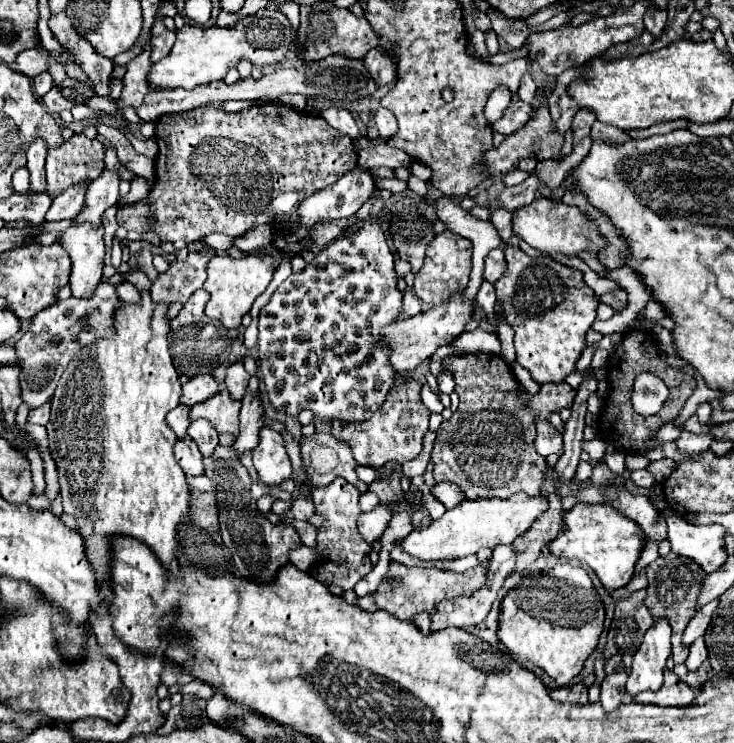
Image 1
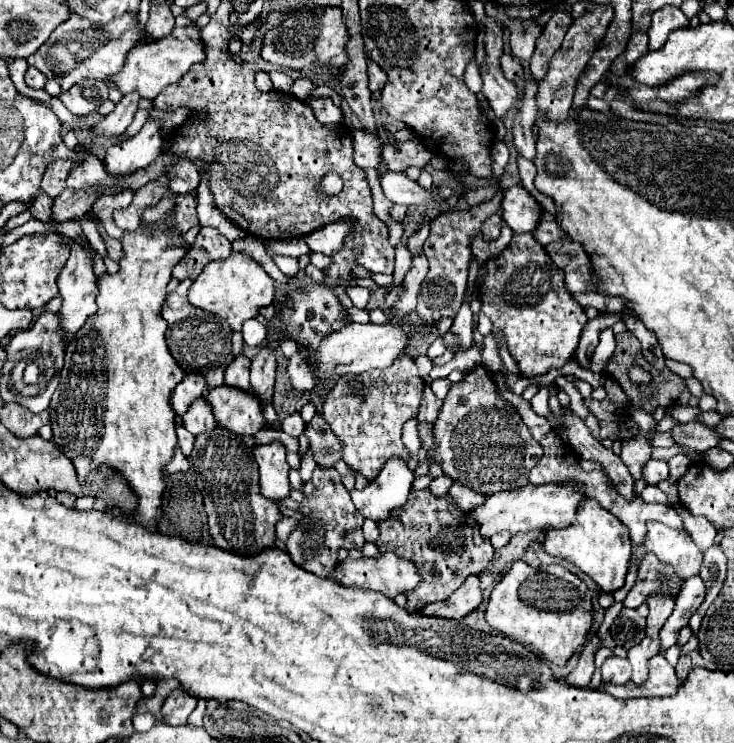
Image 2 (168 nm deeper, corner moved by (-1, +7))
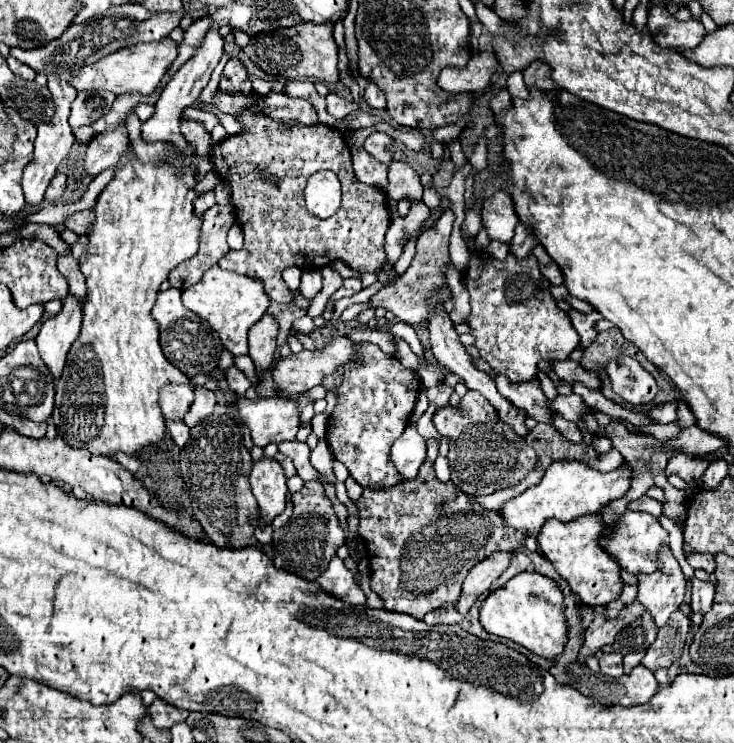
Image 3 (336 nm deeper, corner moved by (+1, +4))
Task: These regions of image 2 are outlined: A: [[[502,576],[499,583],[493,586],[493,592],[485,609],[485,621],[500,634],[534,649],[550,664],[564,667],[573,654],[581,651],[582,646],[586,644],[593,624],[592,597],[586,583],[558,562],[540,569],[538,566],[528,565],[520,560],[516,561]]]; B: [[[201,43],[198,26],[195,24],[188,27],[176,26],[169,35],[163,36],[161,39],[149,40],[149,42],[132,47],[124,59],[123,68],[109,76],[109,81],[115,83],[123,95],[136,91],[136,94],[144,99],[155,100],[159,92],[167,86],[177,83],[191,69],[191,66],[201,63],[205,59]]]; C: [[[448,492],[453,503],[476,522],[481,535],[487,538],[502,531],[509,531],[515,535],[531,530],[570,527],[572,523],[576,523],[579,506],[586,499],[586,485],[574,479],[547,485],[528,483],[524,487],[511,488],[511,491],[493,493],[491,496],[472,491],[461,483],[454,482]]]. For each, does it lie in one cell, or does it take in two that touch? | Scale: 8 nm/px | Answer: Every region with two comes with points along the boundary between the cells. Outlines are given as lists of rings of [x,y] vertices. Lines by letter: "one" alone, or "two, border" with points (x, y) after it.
A: one
B: one
C: two, border (487, 496), (482, 504), (466, 512)

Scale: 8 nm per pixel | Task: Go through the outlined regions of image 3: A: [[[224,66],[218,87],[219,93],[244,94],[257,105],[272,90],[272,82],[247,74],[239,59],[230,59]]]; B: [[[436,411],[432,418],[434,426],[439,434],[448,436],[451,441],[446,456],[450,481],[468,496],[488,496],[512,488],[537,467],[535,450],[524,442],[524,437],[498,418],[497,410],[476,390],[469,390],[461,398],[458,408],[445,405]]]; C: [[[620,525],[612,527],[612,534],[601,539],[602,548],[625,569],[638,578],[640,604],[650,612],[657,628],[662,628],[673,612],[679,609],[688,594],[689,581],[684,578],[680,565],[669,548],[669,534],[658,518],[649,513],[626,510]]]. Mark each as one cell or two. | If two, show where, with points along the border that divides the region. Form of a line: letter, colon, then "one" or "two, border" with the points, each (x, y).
A: two, border (248, 74), (246, 76), (251, 83), (250, 85), (258, 93), (265, 96)
B: one
C: two, border (668, 547), (663, 546), (657, 553), (656, 570), (636, 575)

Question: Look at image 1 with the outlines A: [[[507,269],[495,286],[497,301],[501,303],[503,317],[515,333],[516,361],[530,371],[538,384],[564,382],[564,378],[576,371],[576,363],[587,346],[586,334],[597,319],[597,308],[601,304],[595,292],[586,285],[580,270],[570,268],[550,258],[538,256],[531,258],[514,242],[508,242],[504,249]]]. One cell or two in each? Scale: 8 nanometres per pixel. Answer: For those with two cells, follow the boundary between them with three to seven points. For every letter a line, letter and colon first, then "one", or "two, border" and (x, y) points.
A: one

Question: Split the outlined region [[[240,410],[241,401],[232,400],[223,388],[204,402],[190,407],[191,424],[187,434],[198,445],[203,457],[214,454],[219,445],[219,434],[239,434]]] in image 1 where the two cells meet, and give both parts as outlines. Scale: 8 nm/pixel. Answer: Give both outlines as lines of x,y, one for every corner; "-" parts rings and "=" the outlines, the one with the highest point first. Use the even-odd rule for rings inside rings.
220,389
214,396
204,402
193,404
190,407
190,421
205,419
209,420
214,429
223,434
224,432
237,436
239,434
239,412
241,401
232,400
226,389
=
198,419
191,421
187,430
188,437
192,438
193,442
198,445
203,457
210,457
214,454
219,445
219,432
214,429
209,420

